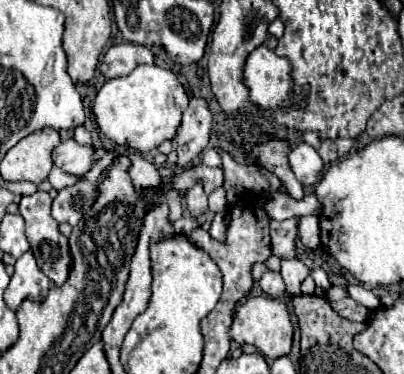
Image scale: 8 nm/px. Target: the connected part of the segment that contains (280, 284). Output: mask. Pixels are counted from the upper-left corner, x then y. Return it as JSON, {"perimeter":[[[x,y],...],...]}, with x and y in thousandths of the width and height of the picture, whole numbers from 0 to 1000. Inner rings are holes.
{"perimeter":[[[658,725],[658,730],[649,735],[649,746],[639,751],[639,762],[644,762],[644,773],[649,773],[658,789],[668,789],[668,794],[678,794],[678,799],[693,799],[693,794],[708,789],[703,751],[698,751],[698,735],[693,735],[693,730]]]}

